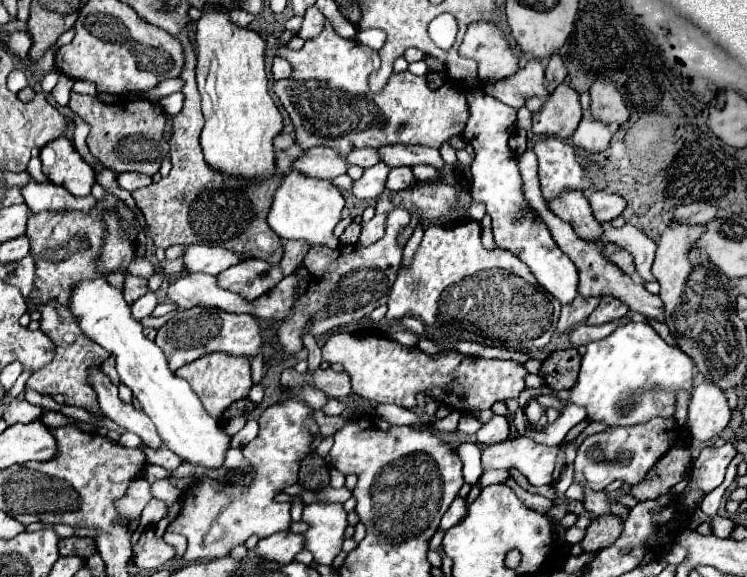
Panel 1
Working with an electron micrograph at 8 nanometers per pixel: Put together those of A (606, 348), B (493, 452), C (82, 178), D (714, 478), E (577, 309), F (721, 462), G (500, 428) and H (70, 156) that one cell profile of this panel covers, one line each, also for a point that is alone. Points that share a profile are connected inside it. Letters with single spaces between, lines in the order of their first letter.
A
B
C H
D F
E
G

